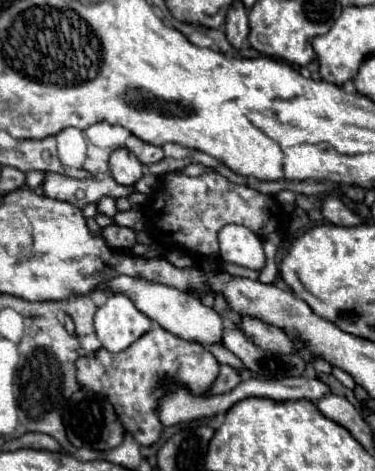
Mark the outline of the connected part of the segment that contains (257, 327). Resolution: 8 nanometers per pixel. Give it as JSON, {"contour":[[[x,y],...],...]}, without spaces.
{"contour":[[[243,318],[243,322],[237,326],[245,330],[245,334],[263,350],[269,350],[275,354],[297,354],[293,340],[277,326],[269,326],[253,318]]]}

